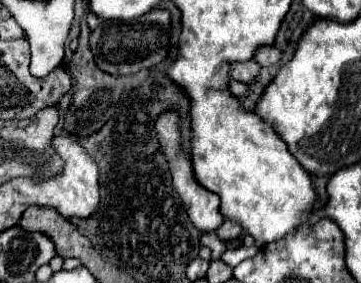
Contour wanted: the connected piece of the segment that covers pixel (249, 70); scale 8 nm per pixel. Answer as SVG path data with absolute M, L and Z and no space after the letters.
M251 59L251 61L245 61L245 63L233 63L229 73L231 73L231 79L235 79L235 81L253 83L259 77L259 71L261 71L261 67Z

